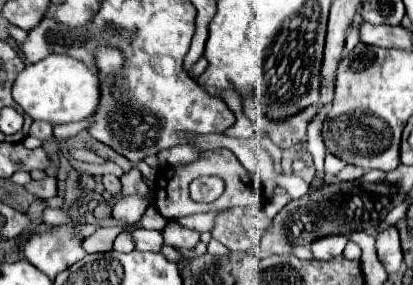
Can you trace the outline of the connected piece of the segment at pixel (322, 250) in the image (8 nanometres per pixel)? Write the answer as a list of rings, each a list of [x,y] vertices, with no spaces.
[[[328,236],[328,238],[316,240],[312,244],[312,252],[318,260],[330,260],[330,258],[336,258],[342,254],[346,242],[348,242],[346,236]]]

